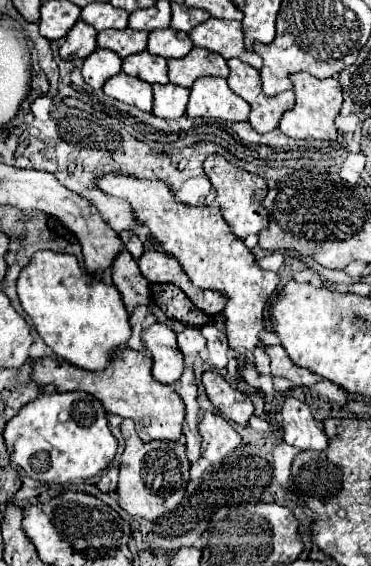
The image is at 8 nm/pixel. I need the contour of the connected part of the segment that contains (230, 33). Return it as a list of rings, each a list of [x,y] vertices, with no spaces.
[[[209,18],[209,22],[203,22],[201,26],[197,26],[197,30],[191,30],[189,36],[195,46],[215,52],[225,60],[239,58],[257,70],[261,70],[263,66],[263,60],[259,54],[245,50],[241,22]]]

